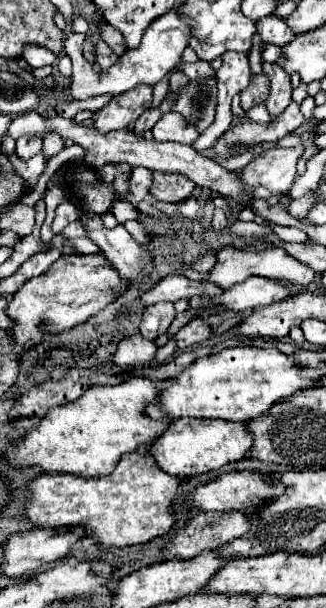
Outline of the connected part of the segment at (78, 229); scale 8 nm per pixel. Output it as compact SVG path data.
M76 220L66 226L62 231L62 234L67 235L70 239L76 237L88 237L88 233L84 229L80 220Z

